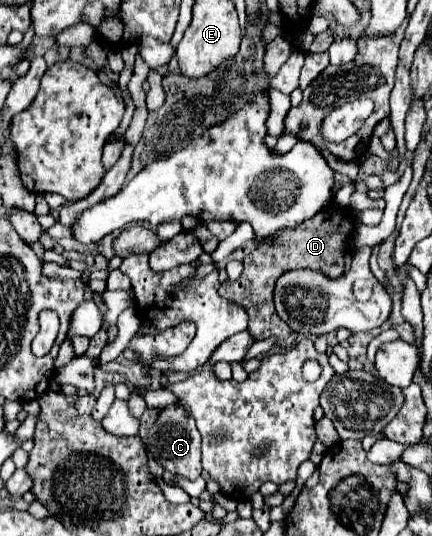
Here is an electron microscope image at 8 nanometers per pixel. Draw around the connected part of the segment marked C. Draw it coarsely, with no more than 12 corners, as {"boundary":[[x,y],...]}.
{"boundary":[[179,405],[149,429],[155,459],[197,479],[201,435]]}

